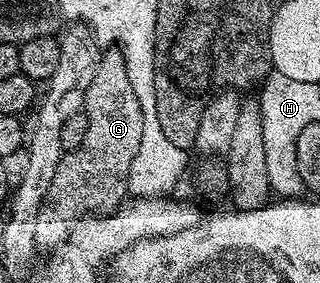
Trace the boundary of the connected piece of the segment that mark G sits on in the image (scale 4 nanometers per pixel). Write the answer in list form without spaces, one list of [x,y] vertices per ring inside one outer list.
[[[111,47],[102,50],[97,71],[84,93],[81,111],[89,119],[89,131],[85,131],[85,143],[81,143],[81,147],[64,152],[48,194],[41,203],[35,241],[40,250],[58,249],[80,221],[92,215],[114,213],[128,196],[127,177],[141,147],[143,120],[122,52]]]

